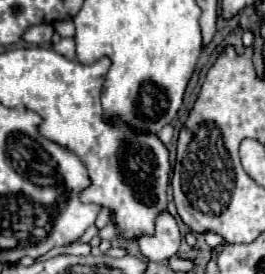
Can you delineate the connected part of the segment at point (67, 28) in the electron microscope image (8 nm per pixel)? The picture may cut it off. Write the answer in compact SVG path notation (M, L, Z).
M72 19L55 22L53 27L63 38L75 36L75 26Z

